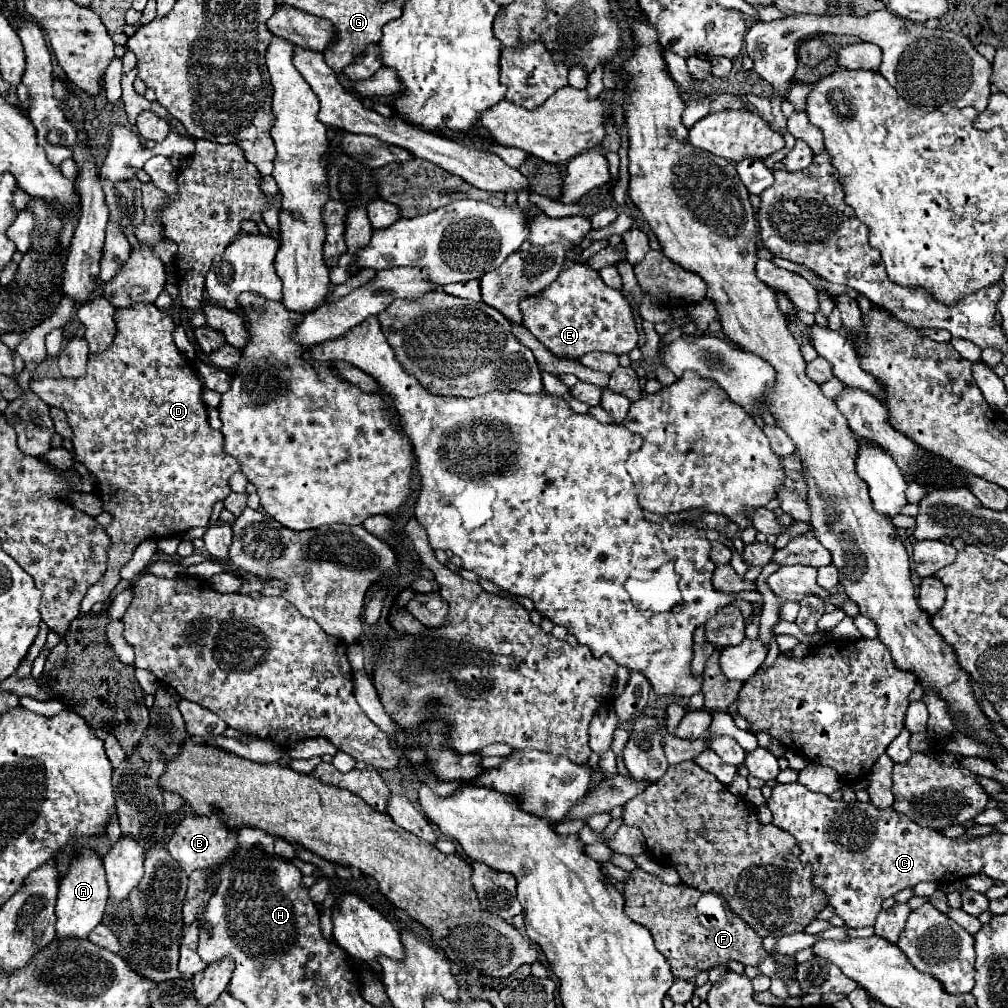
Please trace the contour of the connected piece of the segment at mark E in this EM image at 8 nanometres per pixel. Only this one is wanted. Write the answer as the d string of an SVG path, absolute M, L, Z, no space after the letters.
M583 263L561 269L551 287L545 287L539 295L521 299L519 311L527 331L559 359L579 361L591 351L623 355L637 347L637 329L627 299L621 291L607 287L599 273Z

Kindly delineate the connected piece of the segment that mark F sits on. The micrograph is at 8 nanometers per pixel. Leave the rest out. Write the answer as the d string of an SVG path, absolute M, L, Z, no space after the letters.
M633 869L625 879L623 899L625 915L651 931L655 947L669 961L675 979L689 981L697 973L727 965L729 961L757 967L769 955L763 949L763 939L743 919L733 915L723 897L715 893L701 893L699 899L687 899L687 885L667 885L657 875Z

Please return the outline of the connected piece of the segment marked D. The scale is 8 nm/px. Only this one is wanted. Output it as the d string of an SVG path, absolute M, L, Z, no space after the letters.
M133 303L133 305L127 307L127 309L117 309L115 321L117 321L117 335L115 335L111 347L109 347L107 351L99 353L99 355L93 355L93 353L89 355L87 373L85 373L83 377L79 377L79 379L67 379L67 377L63 377L63 379L47 379L47 377L45 377L45 379L31 379L31 383L29 383L29 387L33 389L33 393L35 393L39 399L43 399L49 407L57 407L57 409L63 409L63 411L65 411L67 423L71 425L71 431L73 431L71 443L73 443L75 459L77 459L79 463L83 463L85 469L97 479L97 487L99 487L99 489L97 489L97 497L99 497L101 503L103 503L103 511L107 511L107 513L113 517L111 525L105 527L107 535L111 537L107 571L105 571L105 575L103 575L95 585L89 587L87 595L83 597L83 603L81 603L81 611L83 611L83 613L89 613L91 607L93 607L97 601L103 601L103 603L105 603L105 601L109 599L111 591L113 591L115 585L121 581L121 575L119 575L121 567L133 557L133 551L135 551L135 547L137 547L141 541L151 539L151 537L171 537L171 535L179 535L179 533L185 533L185 531L191 529L191 527L207 527L207 525L209 525L209 517L211 517L213 503L225 499L225 497L231 493L231 489L229 489L229 477L239 471L237 459L233 459L231 455L227 455L225 449L223 449L223 435L221 435L221 431L213 431L211 425L209 425L207 409L205 409L205 403L201 401L203 385L199 383L199 379L197 379L197 375L195 375L191 363L177 351L177 347L175 347L175 343L173 343L173 329L175 329L173 319L171 319L167 313L159 311L159 309L157 309L155 305L151 305L151 303Z

